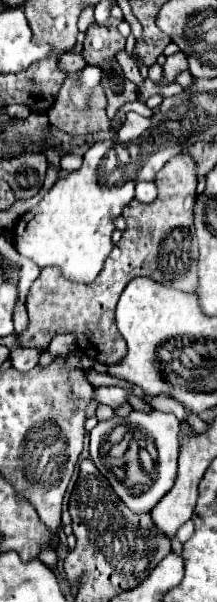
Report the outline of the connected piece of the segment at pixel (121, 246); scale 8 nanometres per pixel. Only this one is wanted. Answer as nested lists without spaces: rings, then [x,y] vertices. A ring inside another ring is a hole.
[[[178,153],[172,157],[156,175],[158,197],[152,203],[132,201],[124,207],[122,215],[126,217],[128,229],[122,239],[114,245],[112,253],[106,257],[106,263],[94,283],[74,283],[60,275],[56,267],[42,269],[40,277],[28,291],[26,309],[30,325],[24,333],[18,335],[22,347],[46,347],[58,333],[76,333],[78,347],[90,359],[104,365],[118,363],[126,353],[126,341],[122,339],[116,323],[114,311],[118,297],[134,275],[148,275],[158,279],[164,285],[172,285],[182,291],[194,291],[196,277],[196,259],[198,243],[194,233],[192,209],[196,203],[196,185],[198,177],[194,171],[194,159],[190,153]]]

